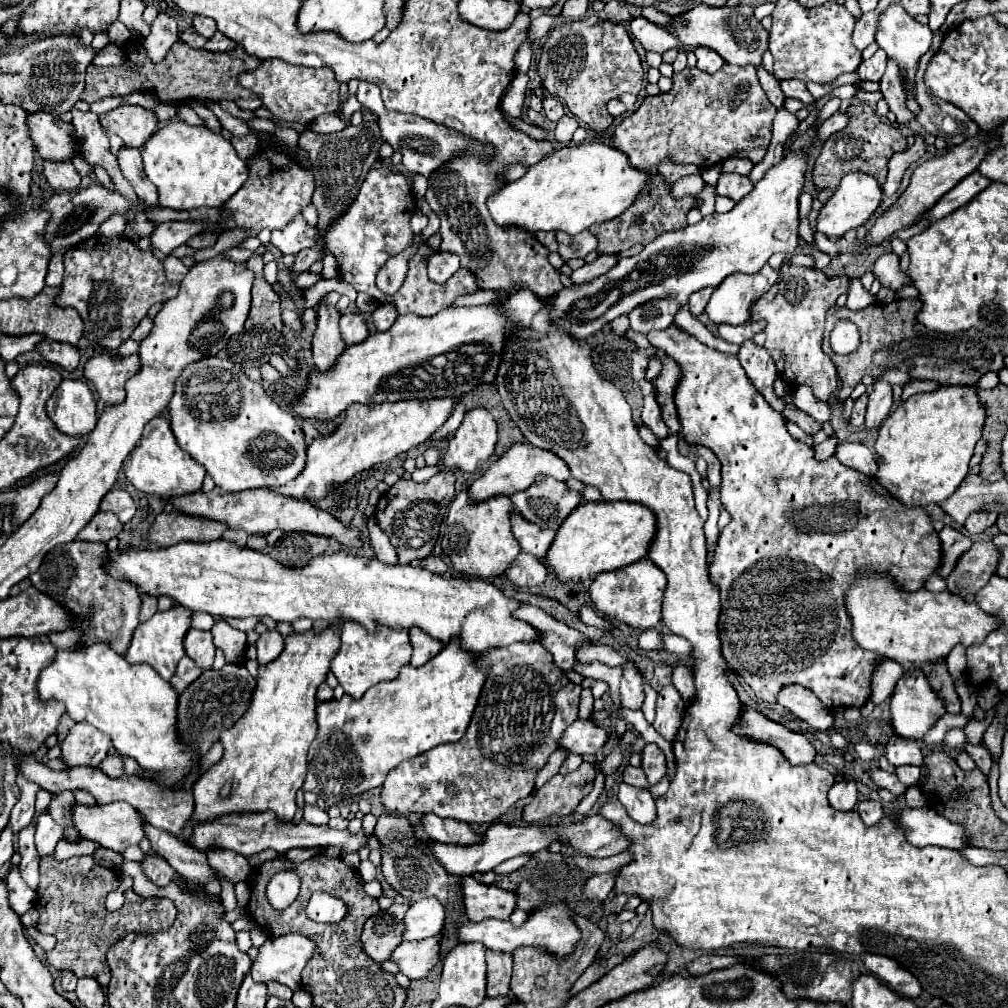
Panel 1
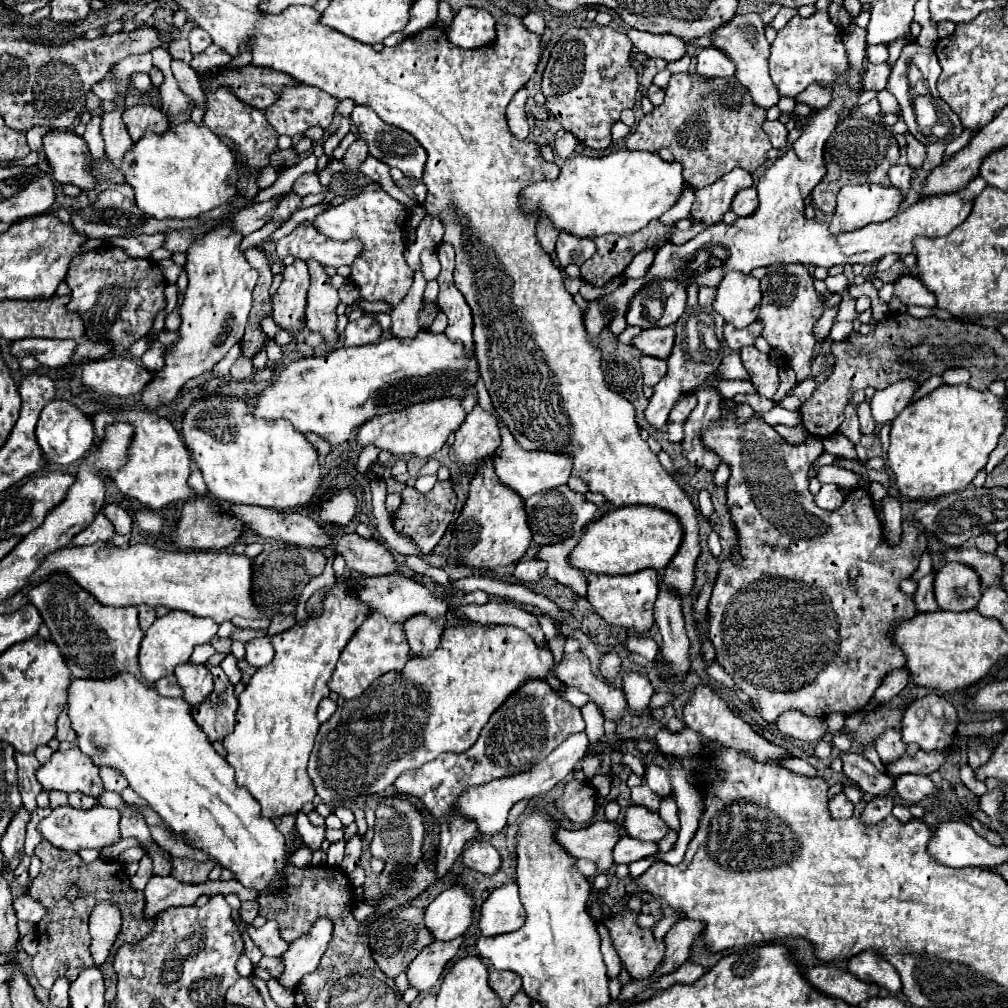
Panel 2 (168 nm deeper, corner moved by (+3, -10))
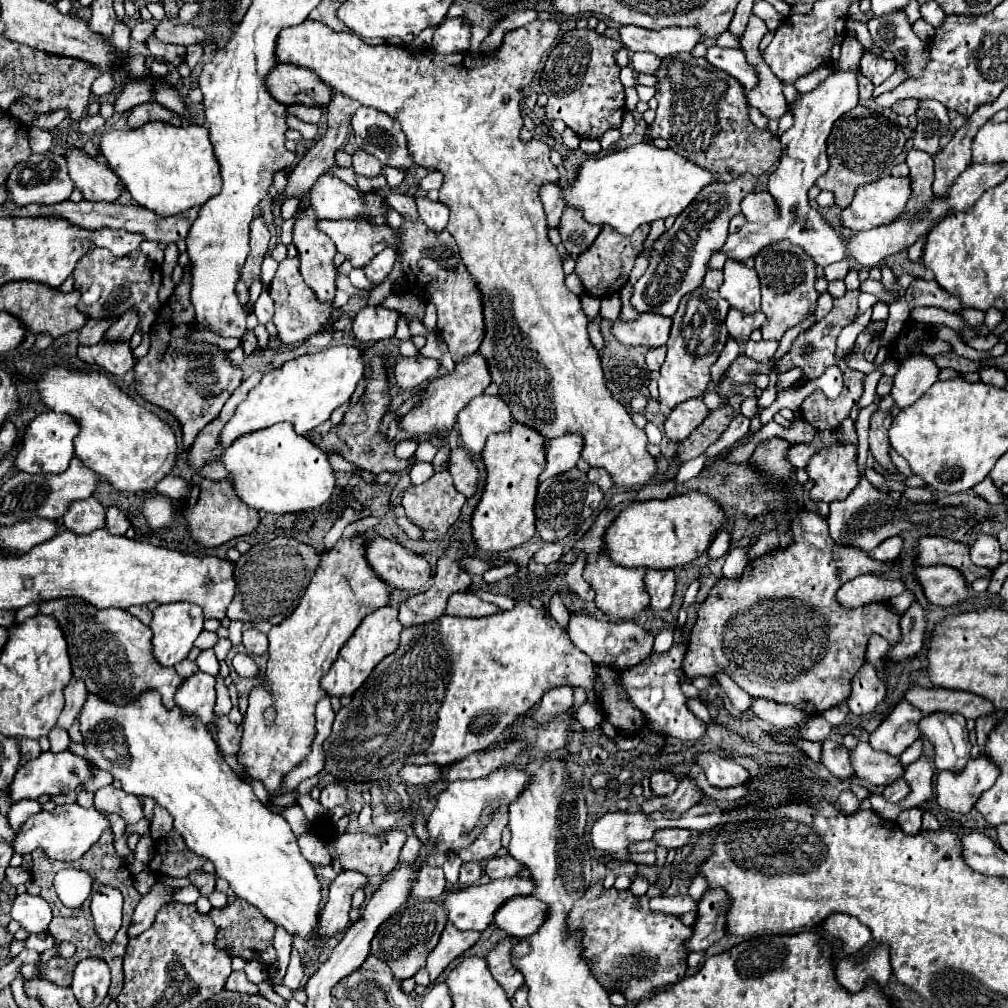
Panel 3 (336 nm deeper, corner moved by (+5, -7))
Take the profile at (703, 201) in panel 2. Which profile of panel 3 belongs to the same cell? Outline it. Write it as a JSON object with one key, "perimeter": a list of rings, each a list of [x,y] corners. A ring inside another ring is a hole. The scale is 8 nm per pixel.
{"perimeter":[[[746,173],[744,177],[738,177],[730,183],[712,183],[704,187],[692,205],[676,217],[672,229],[654,243],[648,269],[634,285],[632,305],[638,313],[660,313],[672,317],[680,299],[702,285],[710,257],[726,243],[730,219],[740,213],[742,199],[754,191],[756,183],[758,179],[752,173]]]}

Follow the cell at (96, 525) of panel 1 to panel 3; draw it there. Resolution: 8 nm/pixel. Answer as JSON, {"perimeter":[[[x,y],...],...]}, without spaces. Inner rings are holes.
{"perimeter":[[[94,497],[72,501],[70,509],[62,517],[62,523],[78,535],[88,535],[106,525],[106,509]]]}

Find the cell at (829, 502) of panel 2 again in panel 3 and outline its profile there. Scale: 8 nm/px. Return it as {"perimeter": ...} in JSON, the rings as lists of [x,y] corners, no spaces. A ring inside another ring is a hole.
{"perimeter":[[[875,395],[874,402],[861,409],[855,423],[858,435],[858,457],[857,465],[860,483],[856,489],[844,499],[844,501],[834,501],[830,503],[830,535],[838,545],[850,545],[856,549],[862,549],[864,553],[870,553],[874,547],[878,547],[884,539],[890,539],[894,535],[900,535],[902,531],[916,531],[918,535],[936,535],[936,537],[948,537],[954,541],[960,541],[974,525],[990,519],[992,507],[976,497],[972,491],[966,493],[956,493],[956,495],[940,495],[936,501],[930,503],[914,503],[914,501],[892,501],[890,495],[880,493],[874,489],[868,479],[864,476],[866,461],[869,455],[869,427],[870,418],[877,411],[879,402],[883,397]]]}

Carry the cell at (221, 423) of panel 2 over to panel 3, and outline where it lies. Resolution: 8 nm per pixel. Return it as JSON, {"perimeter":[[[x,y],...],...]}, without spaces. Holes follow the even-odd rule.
{"perimeter":[[[280,423],[236,439],[222,457],[238,497],[256,511],[266,513],[302,513],[322,507],[334,487],[336,473],[328,455],[310,443],[304,435],[296,435],[290,423]]]}

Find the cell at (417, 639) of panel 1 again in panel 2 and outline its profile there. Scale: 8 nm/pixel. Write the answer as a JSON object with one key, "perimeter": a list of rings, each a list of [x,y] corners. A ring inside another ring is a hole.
{"perimeter":[[[424,614],[412,616],[408,622],[404,622],[410,654],[420,658],[432,654],[432,650],[436,650],[440,644],[440,636],[442,636],[440,628],[442,628],[440,620],[428,620],[428,616]]]}

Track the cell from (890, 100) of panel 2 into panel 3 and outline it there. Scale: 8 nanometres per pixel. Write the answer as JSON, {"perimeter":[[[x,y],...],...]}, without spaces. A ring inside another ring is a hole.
{"perimeter":[[[904,99],[904,101],[898,101],[892,109],[894,109],[898,115],[910,117],[910,115],[914,115],[914,113],[918,111],[918,107],[920,107],[920,101],[918,101],[918,99]]]}

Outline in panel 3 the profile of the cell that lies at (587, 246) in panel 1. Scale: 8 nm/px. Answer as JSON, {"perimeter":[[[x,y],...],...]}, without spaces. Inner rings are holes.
{"perimeter":[[[570,205],[564,207],[558,231],[562,235],[564,247],[570,251],[572,257],[578,257],[582,251],[586,251],[598,237],[600,229],[600,225],[590,225],[582,217],[582,213],[578,213],[578,209],[570,209]]]}

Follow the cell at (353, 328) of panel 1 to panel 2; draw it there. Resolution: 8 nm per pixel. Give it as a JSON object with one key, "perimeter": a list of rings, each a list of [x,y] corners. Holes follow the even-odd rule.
{"perimeter":[[[362,316],[358,320],[348,322],[344,330],[344,346],[362,346],[372,344],[382,336],[380,324],[372,316]]]}

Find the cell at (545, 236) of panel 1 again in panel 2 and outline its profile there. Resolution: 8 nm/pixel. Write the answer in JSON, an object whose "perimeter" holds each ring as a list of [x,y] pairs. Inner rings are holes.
{"perimeter":[[[542,220],[538,224],[536,236],[538,236],[538,242],[544,248],[544,252],[554,254],[554,244],[556,244],[556,238],[558,238],[558,230],[554,230],[554,226],[548,224],[548,220]]]}

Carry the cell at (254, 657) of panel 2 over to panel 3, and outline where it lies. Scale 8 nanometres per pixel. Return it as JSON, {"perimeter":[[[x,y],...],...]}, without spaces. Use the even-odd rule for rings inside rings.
{"perimeter":[[[246,629],[242,635],[242,645],[248,649],[248,653],[262,655],[268,651],[268,637],[258,629]]]}

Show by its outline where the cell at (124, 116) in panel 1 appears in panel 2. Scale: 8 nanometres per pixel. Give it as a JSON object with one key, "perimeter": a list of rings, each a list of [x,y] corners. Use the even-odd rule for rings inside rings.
{"perimeter":[[[138,104],[138,106],[124,110],[122,120],[134,142],[140,140],[140,136],[144,136],[144,132],[160,134],[160,132],[166,132],[170,126],[168,118],[160,112],[160,108],[156,108],[152,104]]]}

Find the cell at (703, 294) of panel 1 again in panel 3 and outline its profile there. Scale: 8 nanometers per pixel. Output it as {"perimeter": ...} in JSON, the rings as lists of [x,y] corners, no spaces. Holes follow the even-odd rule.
{"perimeter":[[[710,269],[710,271],[706,273],[702,285],[708,287],[708,289],[720,289],[722,281],[724,281],[724,277],[722,277],[722,269]]]}

